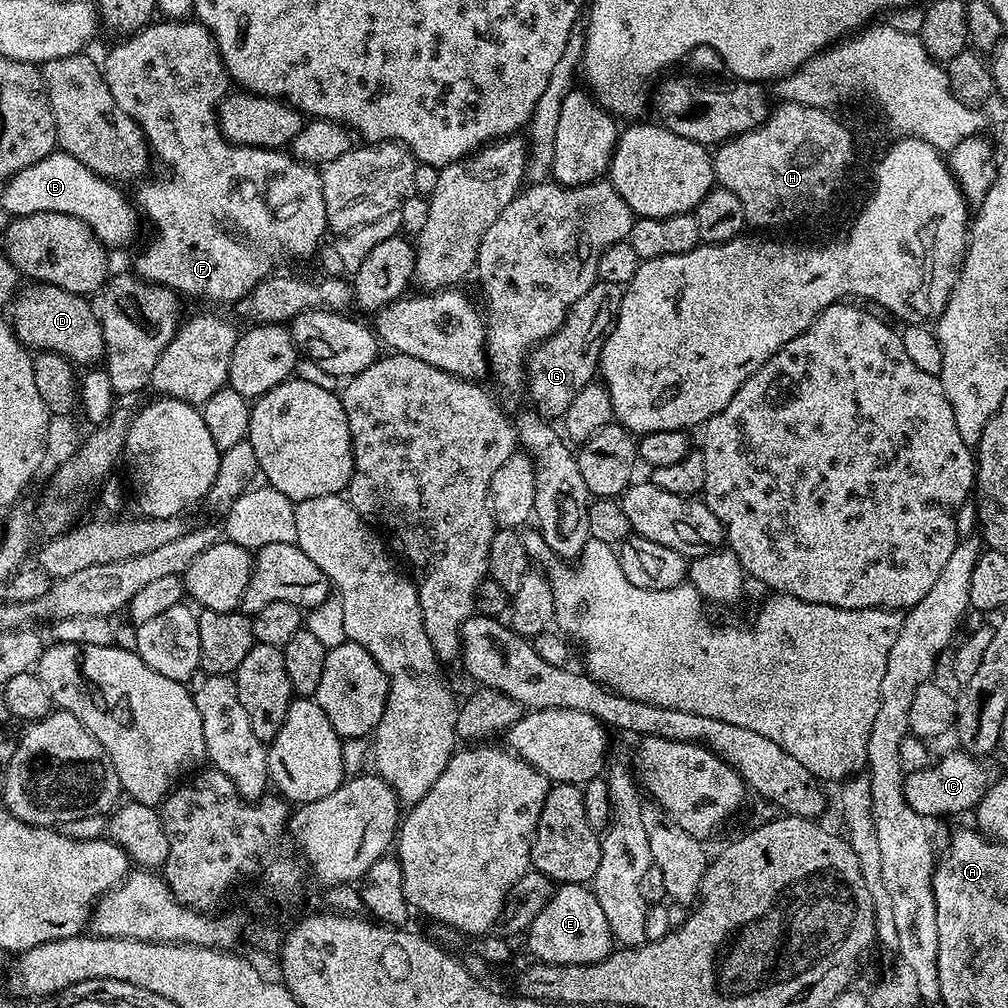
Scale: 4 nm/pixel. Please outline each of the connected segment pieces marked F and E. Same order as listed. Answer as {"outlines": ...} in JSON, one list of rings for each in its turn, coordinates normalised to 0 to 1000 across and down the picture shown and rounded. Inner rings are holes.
{"outlines":[[[[190,18],[181,20],[160,19],[156,22],[148,23],[146,28],[140,28],[138,32],[130,33],[120,44],[115,44],[107,52],[107,57],[101,60],[101,70],[103,80],[113,93],[113,101],[129,113],[137,121],[137,125],[142,129],[143,135],[147,139],[147,145],[151,148],[154,158],[160,159],[167,166],[167,175],[160,179],[151,179],[147,177],[138,184],[133,201],[140,211],[151,221],[151,239],[140,248],[135,254],[134,273],[143,278],[151,278],[154,282],[164,282],[169,287],[174,288],[180,295],[199,294],[202,298],[234,298],[241,299],[243,292],[256,281],[266,274],[271,273],[274,258],[281,254],[306,254],[321,238],[321,230],[326,229],[325,217],[323,216],[323,200],[319,200],[319,181],[317,180],[317,171],[311,164],[301,163],[299,159],[294,159],[285,150],[275,149],[273,147],[249,147],[239,143],[229,143],[218,131],[216,122],[216,108],[222,102],[227,94],[228,76],[226,66],[218,57],[218,51],[214,45],[214,40],[210,37],[210,32],[204,25],[195,22]],[[222,214],[250,214],[250,242],[245,242],[238,234],[226,230],[222,223]]],[[[556,877],[551,887],[538,899],[538,907],[530,911],[522,926],[524,940],[533,953],[541,956],[588,956],[609,943],[605,915],[593,899],[586,880],[578,877]]]]}

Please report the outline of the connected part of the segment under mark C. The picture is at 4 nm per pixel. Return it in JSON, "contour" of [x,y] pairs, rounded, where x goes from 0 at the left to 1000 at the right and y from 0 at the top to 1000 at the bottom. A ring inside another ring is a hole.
{"contour":[[[955,744],[940,746],[933,755],[922,757],[914,766],[902,766],[897,771],[899,796],[918,812],[948,810],[951,806],[963,807],[984,778],[986,767],[979,753],[965,750]]]}

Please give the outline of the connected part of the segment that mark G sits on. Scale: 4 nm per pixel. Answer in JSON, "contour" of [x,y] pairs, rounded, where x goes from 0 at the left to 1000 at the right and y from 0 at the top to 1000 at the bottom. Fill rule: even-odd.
{"contour":[[[592,278],[573,300],[563,309],[563,316],[560,318],[559,323],[549,331],[543,333],[538,341],[533,341],[527,346],[526,352],[522,358],[522,386],[528,392],[531,408],[535,409],[541,415],[558,415],[562,407],[565,407],[565,399],[569,399],[569,391],[577,387],[577,383],[588,380],[595,364],[595,348],[599,342],[599,337],[607,327],[607,322],[611,320],[611,313],[615,311],[617,296],[619,295],[619,286],[609,280],[597,280]]]}

